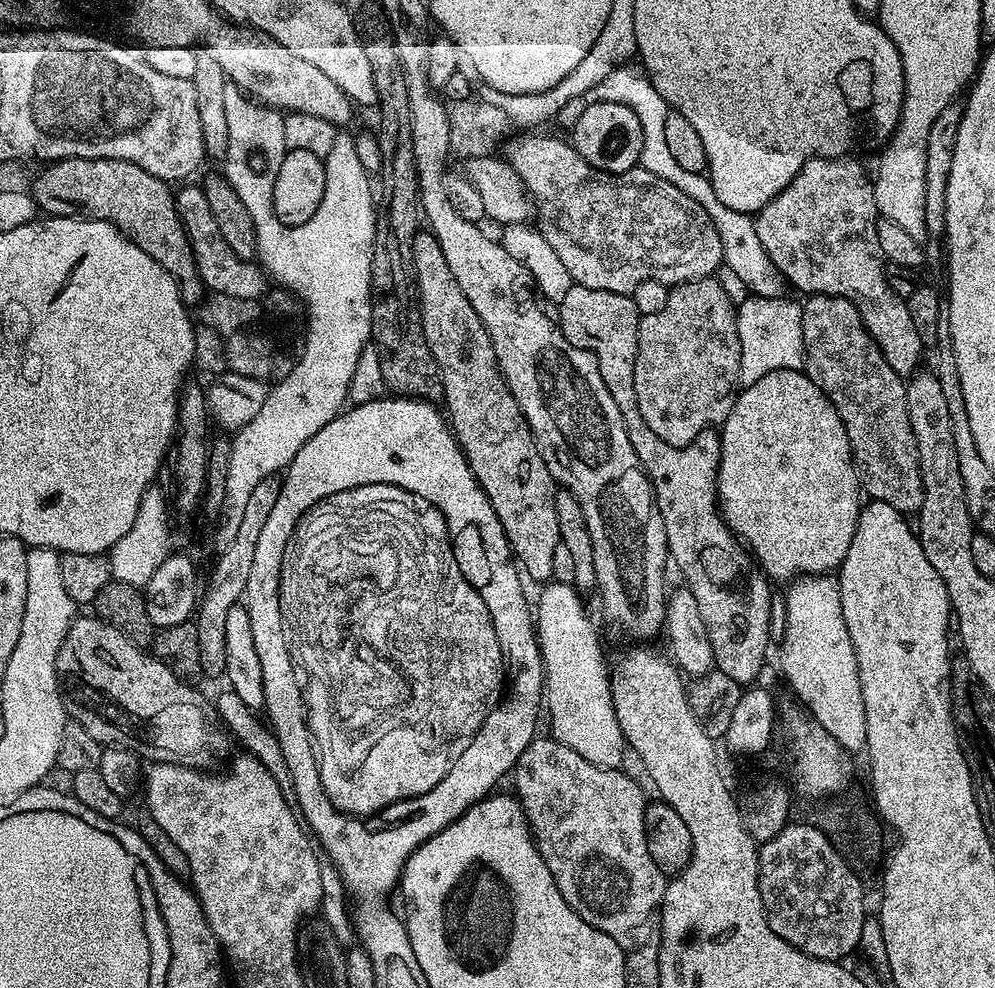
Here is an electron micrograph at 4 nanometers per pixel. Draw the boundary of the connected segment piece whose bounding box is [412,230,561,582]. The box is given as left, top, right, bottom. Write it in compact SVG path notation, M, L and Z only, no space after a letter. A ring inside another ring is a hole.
M421 230L416 233L412 261L416 271L422 330L426 334L426 342L434 354L436 364L440 367L440 382L444 386L444 400L446 405L448 404L446 416L450 421L450 427L460 443L460 449L464 451L464 457L468 459L474 478L486 494L490 506L494 506L498 522L502 522L515 563L527 579L551 581L554 550L558 550L561 544L558 534L558 513L554 511L554 498L558 487L556 480L550 474L550 470L546 470L546 462L532 436L530 426L498 366L494 342L490 342L490 334L486 334L486 326L482 326L478 310L470 306L470 298L462 294L462 286L458 286L454 274L450 274L450 266L446 266L446 254L442 254L442 246L438 244L431 231Z

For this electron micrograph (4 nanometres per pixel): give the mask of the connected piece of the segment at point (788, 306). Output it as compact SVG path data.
M749 295L748 300L739 301L736 309L738 342L740 343L740 383L747 386L766 378L774 370L801 370L804 368L804 335L802 334L802 307L784 296L762 298Z

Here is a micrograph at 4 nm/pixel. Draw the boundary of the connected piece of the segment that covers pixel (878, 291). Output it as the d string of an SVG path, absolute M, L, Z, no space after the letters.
M852 159L807 160L796 177L755 213L758 242L762 242L766 254L770 254L772 264L791 287L793 284L803 294L841 296L851 300L870 338L874 338L886 362L890 362L890 370L908 378L921 367L920 355L926 352L926 346L918 338L918 330L914 330L914 321L910 318L905 297L894 294L886 282L886 261L878 246L874 180L869 169L867 172L858 161Z

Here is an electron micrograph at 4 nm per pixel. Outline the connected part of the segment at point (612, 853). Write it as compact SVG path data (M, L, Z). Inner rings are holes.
M537 738L530 742L530 746L526 746L522 758L518 758L518 762L516 763L514 769L515 776L516 789L514 789L514 795L524 807L528 826L532 830L532 838L536 841L538 850L546 862L546 866L550 866L550 874L554 874L554 882L558 886L558 890L562 890L562 898L566 898L568 905L582 919L590 922L590 926L602 930L602 934L610 934L610 938L614 938L614 942L618 942L620 948L631 950L637 947L638 939L636 940L636 931L651 916L653 919L657 915L660 905L664 903L664 889L666 887L664 872L658 870L658 866L654 866L654 858L650 858L650 850L646 846L646 826L644 825L646 797L644 797L643 790L624 773L624 770L594 766L590 762L586 762L586 758L582 758L582 754L574 754L574 750L570 750L570 746L562 746L562 742L551 738L545 738L545 740L543 738Z

